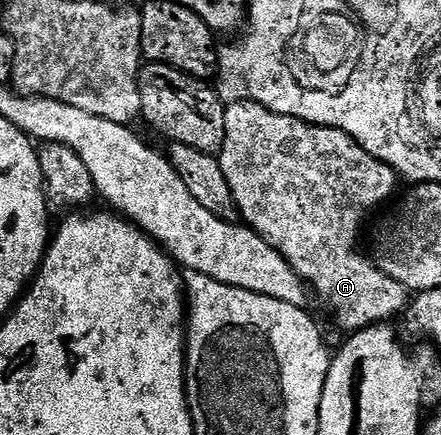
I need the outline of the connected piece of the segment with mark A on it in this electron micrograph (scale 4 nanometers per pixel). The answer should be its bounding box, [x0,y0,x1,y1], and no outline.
[218,100,410,334]

